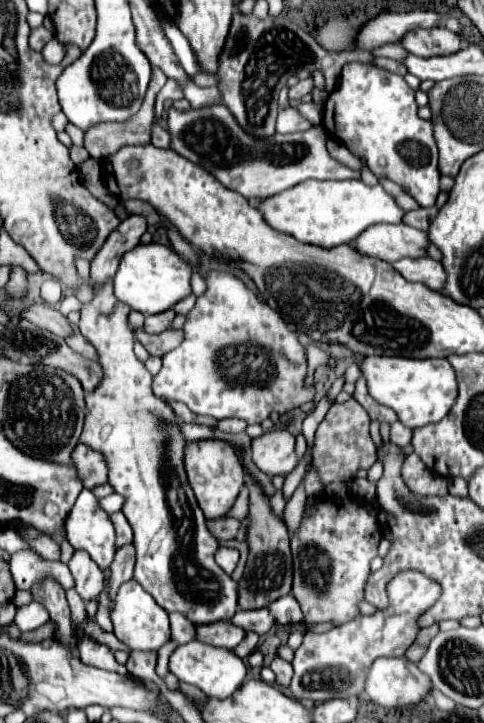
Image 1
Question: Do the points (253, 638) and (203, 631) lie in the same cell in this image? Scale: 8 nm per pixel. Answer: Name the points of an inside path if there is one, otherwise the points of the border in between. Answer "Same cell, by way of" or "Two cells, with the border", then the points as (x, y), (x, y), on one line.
Two cells, with the border (234, 650), (235, 647), (237, 647), (237, 645), (241, 643), (241, 641), (245, 638), (246, 632)

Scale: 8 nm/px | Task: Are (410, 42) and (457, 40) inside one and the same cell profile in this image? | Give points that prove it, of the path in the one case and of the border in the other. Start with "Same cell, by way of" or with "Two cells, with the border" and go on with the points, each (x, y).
Same cell, by way of (420, 49), (437, 51)

